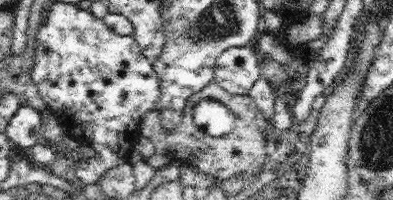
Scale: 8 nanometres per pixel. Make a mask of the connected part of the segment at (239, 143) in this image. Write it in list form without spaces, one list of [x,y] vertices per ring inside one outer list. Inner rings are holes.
[[[211,81],[199,93],[193,93],[189,97],[186,116],[173,129],[165,130],[161,126],[161,116],[157,110],[151,110],[143,115],[140,128],[142,135],[153,142],[156,151],[167,155],[170,162],[173,159],[178,159],[182,164],[194,165],[201,171],[215,177],[217,181],[226,180],[235,175],[244,175],[250,180],[261,171],[261,167],[267,161],[268,148],[265,146],[267,122],[262,111],[255,105],[251,94],[233,95],[225,91],[217,82]],[[201,99],[213,99],[224,103],[234,113],[236,120],[233,129],[228,134],[218,138],[211,137],[195,124],[193,107]]]

